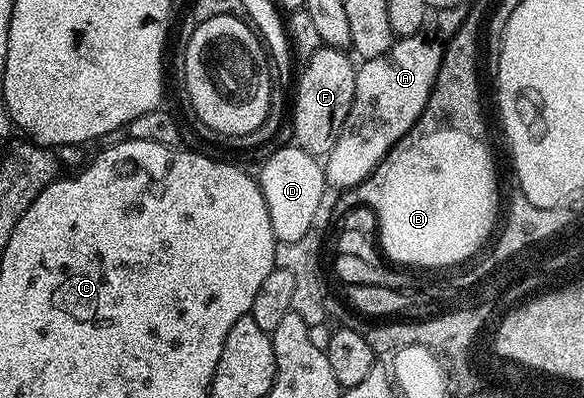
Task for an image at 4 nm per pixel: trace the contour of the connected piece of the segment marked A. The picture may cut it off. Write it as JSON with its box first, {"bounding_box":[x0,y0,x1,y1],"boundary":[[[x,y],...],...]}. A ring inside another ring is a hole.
{"bounding_box":[322,32,443,191],"boundary":[[[417,32],[411,37],[398,38],[386,57],[363,61],[356,68],[355,94],[349,107],[349,115],[345,119],[337,143],[333,143],[333,147],[322,162],[323,176],[332,190],[335,188],[335,191],[342,191],[361,184],[375,170],[377,163],[381,163],[383,156],[411,130],[415,120],[423,114],[423,108],[433,91],[433,83],[437,79],[437,71],[443,58],[443,45],[434,36],[431,36],[432,38],[423,36],[422,32]]]}

